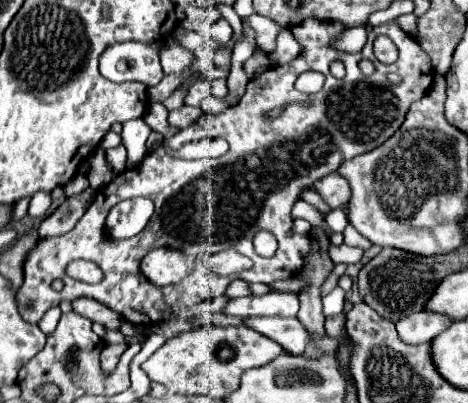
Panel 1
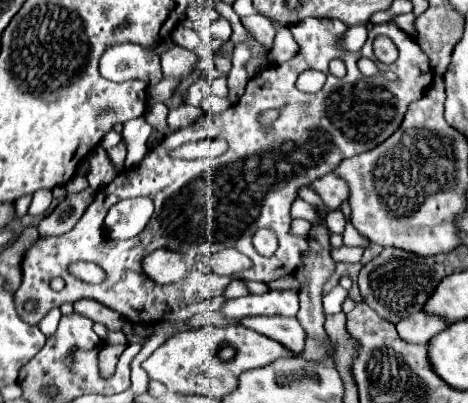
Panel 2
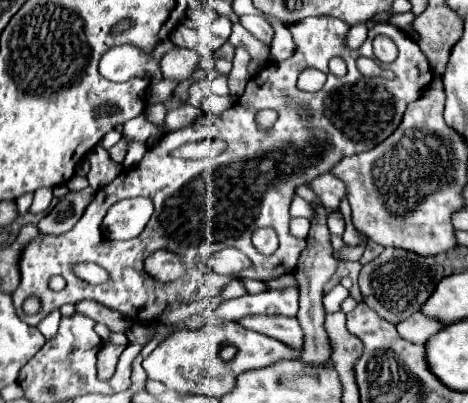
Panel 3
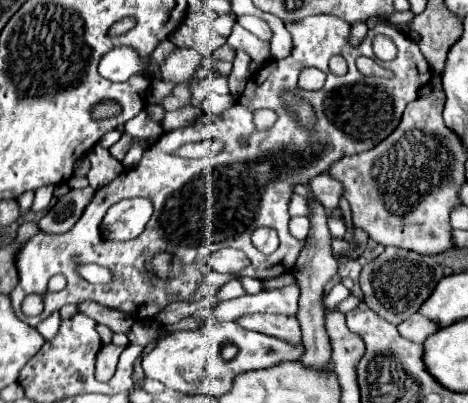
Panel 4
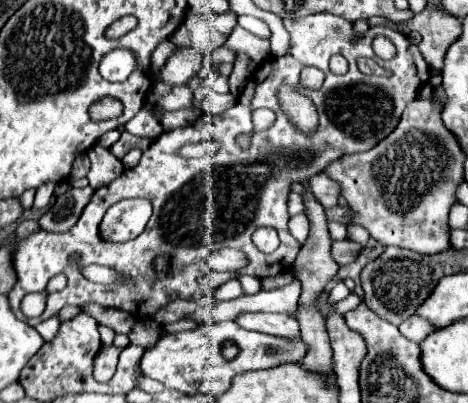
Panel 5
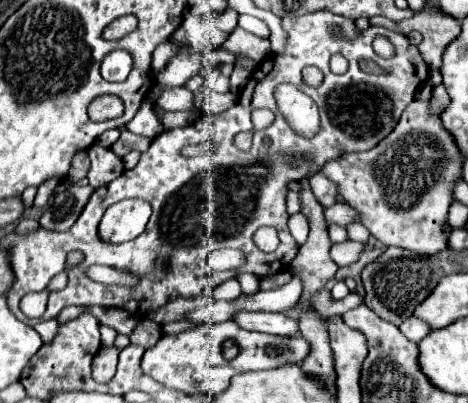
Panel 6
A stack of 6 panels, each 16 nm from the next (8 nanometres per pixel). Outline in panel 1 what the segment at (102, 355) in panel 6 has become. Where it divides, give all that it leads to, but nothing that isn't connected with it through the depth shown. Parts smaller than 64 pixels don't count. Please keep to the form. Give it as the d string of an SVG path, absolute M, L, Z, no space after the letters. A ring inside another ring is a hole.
M112 344L112 348L106 346L106 348L102 350L102 356L100 356L102 368L104 368L106 372L112 372L112 370L116 368L116 364L118 364L118 360L120 360L120 356L124 354L126 348L128 348L128 344Z

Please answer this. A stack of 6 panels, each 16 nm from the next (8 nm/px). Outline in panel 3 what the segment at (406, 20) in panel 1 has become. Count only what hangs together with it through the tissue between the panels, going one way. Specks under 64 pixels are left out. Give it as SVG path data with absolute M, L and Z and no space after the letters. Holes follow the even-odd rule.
M412 12L392 16L392 24L396 24L396 26L398 26L398 28L402 28L402 30L406 30L408 34L412 34L412 32L414 32L414 30L412 30L412 22L414 22L414 14L412 14Z

